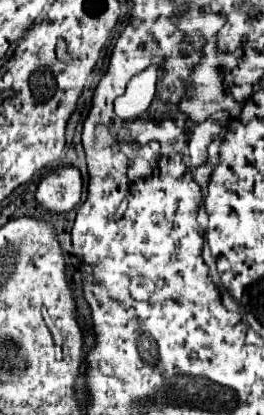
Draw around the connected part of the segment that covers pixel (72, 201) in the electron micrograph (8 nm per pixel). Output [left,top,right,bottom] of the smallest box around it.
[37,166,83,212]

